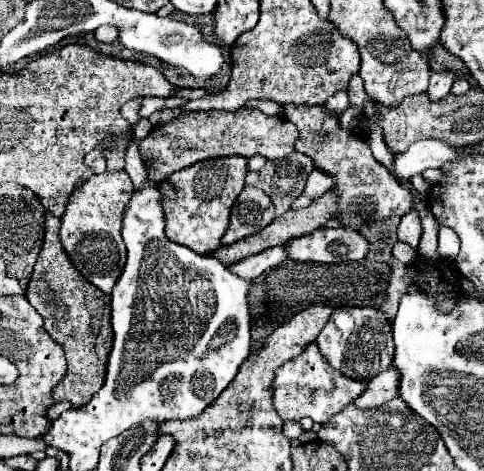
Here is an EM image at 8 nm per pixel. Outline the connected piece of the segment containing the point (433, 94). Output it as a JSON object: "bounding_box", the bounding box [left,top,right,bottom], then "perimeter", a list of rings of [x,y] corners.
{"bounding_box":[428,73,454,101],"perimeter":[[[432,73],[430,75],[430,87],[428,87],[428,97],[432,101],[440,101],[450,93],[450,87],[454,83],[454,75],[450,73]]]}

